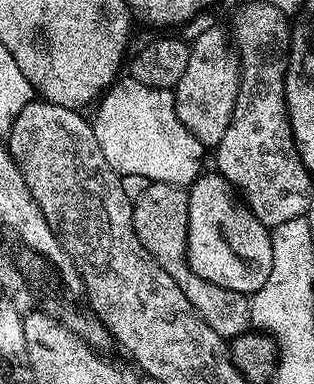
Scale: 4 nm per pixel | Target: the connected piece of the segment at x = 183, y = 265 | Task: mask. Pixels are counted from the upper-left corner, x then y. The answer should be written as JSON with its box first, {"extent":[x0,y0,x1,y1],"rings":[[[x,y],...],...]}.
{"extent":[132,183,252,338],"rings":[[[149,183],[140,197],[135,197],[132,205],[134,230],[146,251],[178,282],[182,294],[190,298],[194,310],[219,336],[231,338],[249,331],[252,322],[252,306],[247,295],[216,286],[194,274],[187,260],[187,219],[190,202],[187,187],[178,184]]]}

